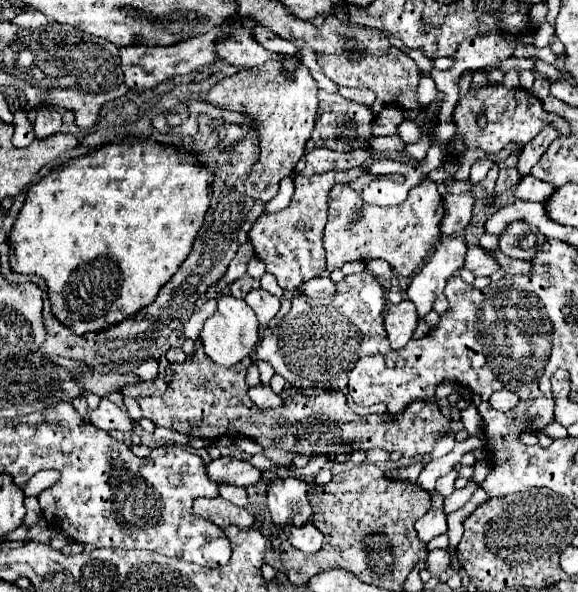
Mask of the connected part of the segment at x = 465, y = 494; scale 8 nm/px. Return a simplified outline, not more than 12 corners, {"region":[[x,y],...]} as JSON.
{"region":[[470,481],[444,501],[448,516],[461,508],[480,485]]}

